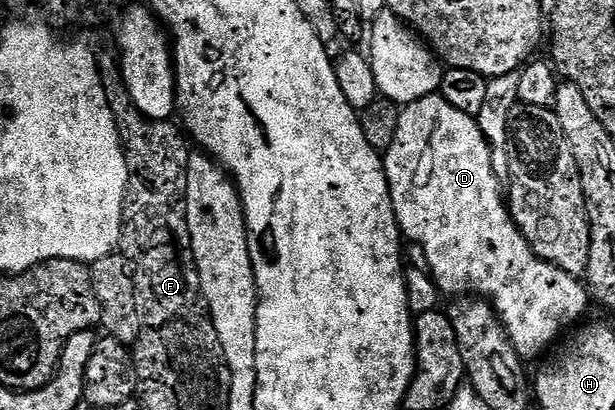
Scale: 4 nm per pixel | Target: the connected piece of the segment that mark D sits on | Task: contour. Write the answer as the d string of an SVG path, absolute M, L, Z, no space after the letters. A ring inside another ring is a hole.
M440 93L425 96L414 103L404 104L399 117L399 129L395 133L395 141L390 145L389 150L384 152L383 162L387 173L387 181L393 189L393 208L395 209L397 223L401 227L401 234L408 242L418 243L423 247L430 266L429 274L433 282L437 284L438 292L442 296L469 297L474 295L492 303L493 308L497 310L497 315L501 318L501 324L505 327L505 332L509 334L513 347L522 360L525 361L539 358L568 327L574 326L573 328L576 328L582 322L580 319L584 317L585 310L591 307L591 296L586 284L578 276L563 273L563 269L543 261L534 253L531 245L525 240L523 233L517 228L512 215L509 213L507 199L503 194L502 176L493 167L493 151L489 148L489 142L483 137L474 116L459 113L459 109L455 109L455 105L447 105L447 101Z

